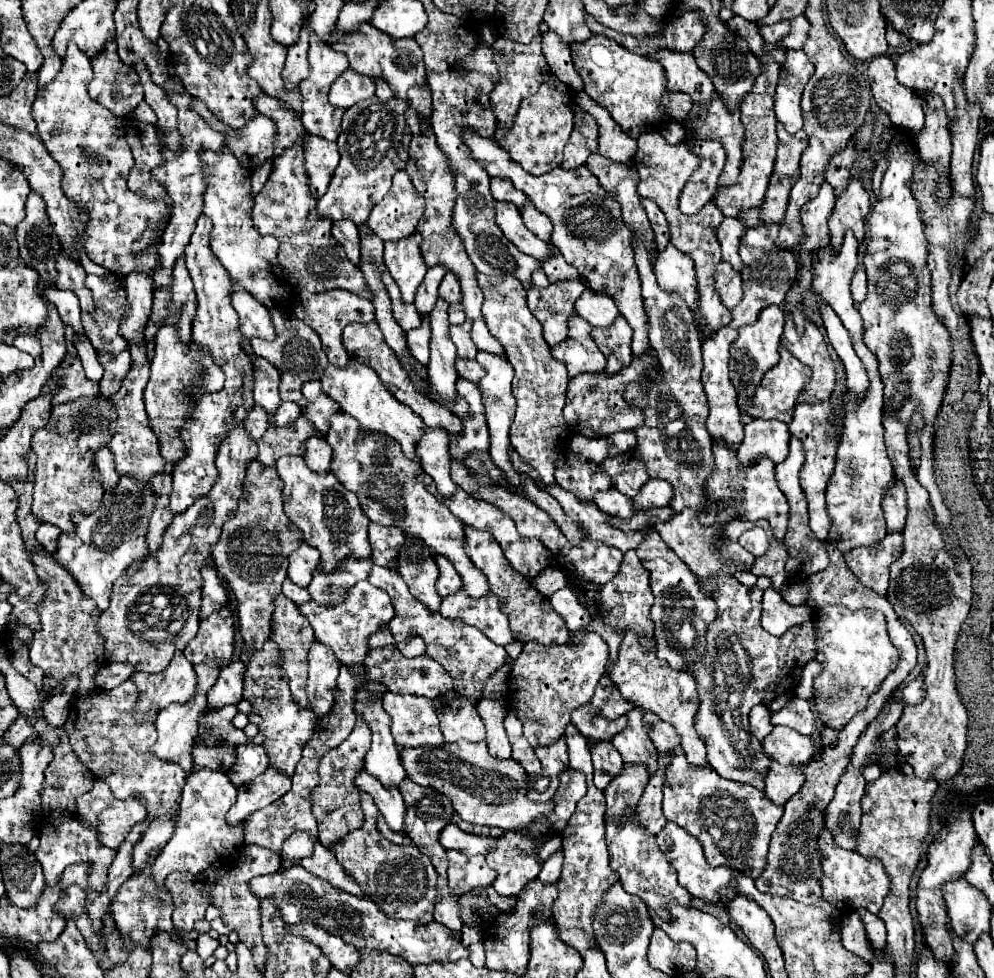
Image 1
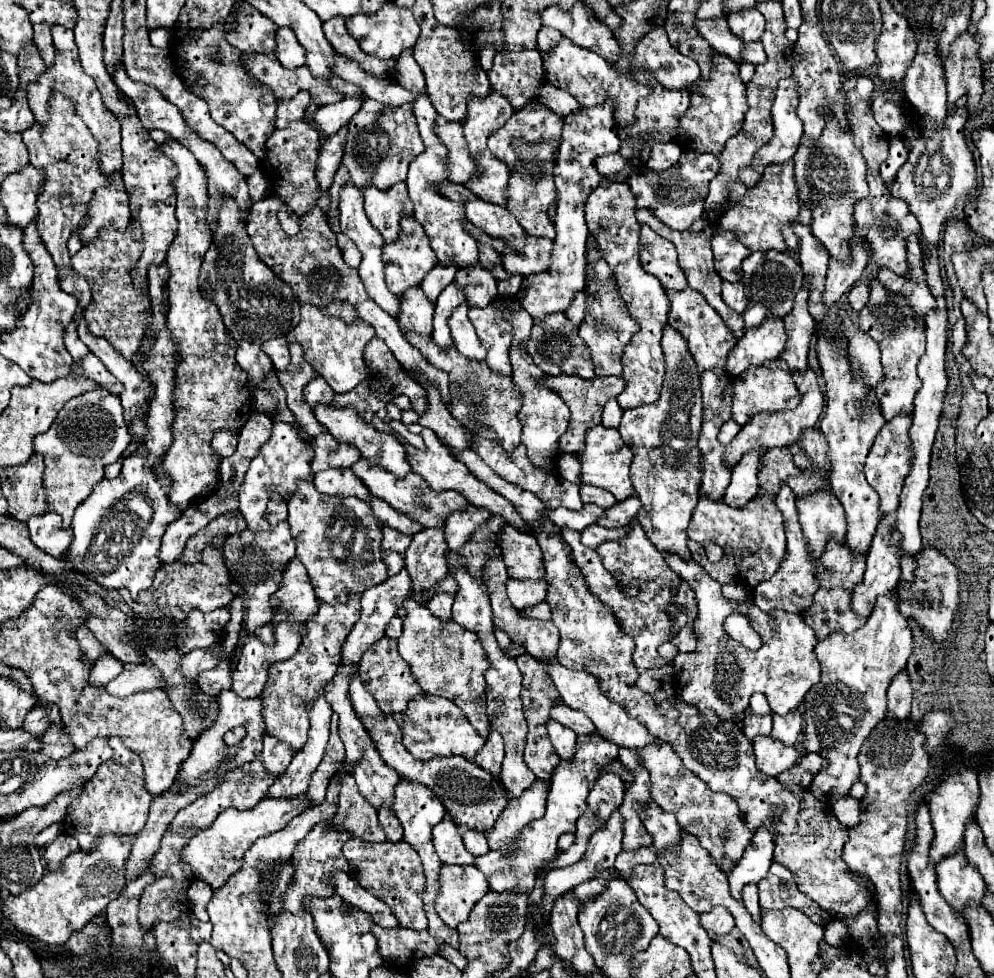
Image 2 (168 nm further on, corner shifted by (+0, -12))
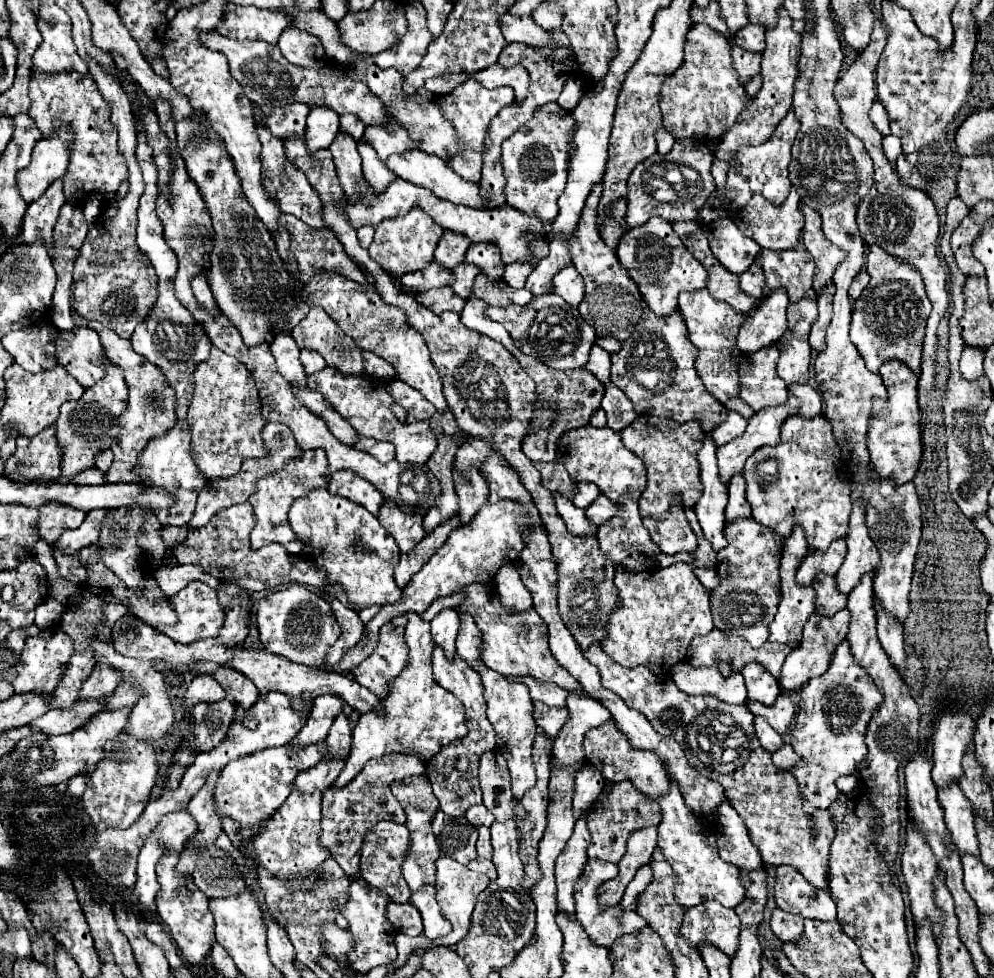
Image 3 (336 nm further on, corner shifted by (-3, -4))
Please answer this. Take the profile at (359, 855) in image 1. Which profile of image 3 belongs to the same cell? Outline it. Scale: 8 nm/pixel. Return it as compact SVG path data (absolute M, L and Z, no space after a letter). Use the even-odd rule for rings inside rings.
M378 822L370 828L370 834L366 834L362 844L362 858L360 858L360 874L362 878L388 894L394 902L410 902L410 886L406 886L406 880L402 878L402 858L406 858L410 850L410 832L406 826L394 824L394 822Z

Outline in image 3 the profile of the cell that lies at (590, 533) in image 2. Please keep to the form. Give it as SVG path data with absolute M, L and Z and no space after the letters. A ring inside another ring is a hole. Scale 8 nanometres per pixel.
M554 494L554 500L556 500L558 514L566 522L566 528L570 530L570 534L574 534L574 536L594 536L598 532L598 528L586 518L584 510L576 508L566 496Z

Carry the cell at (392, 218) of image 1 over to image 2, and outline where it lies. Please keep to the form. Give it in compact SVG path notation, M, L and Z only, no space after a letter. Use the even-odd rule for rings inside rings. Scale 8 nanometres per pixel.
M399 182L389 190L365 184L365 212L371 224L383 234L385 242L395 240L399 236L401 218L413 216L405 182Z

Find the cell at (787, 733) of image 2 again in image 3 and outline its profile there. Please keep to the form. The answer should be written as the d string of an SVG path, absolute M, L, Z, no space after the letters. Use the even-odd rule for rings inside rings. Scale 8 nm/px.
M784 694L778 696L774 706L764 706L760 702L748 702L746 706L754 716L764 716L778 734L786 734L796 718L796 704Z

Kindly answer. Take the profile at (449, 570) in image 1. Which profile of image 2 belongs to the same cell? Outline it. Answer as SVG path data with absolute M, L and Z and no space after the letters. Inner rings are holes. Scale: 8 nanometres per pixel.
M439 594L439 596L431 598L431 602L427 604L427 608L431 610L431 614L435 614L441 620L443 626L451 618L451 606L453 606L453 596L449 596L449 594Z

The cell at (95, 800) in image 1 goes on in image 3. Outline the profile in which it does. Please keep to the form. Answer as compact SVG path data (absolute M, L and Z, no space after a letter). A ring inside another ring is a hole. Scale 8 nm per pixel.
M120 734L116 740L106 742L104 754L104 760L98 762L96 770L90 774L82 794L82 808L96 832L106 828L128 828L146 808L158 776L156 754L146 742Z

